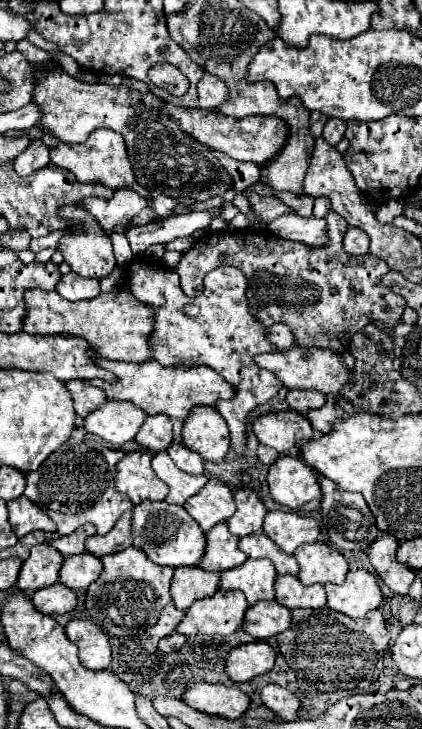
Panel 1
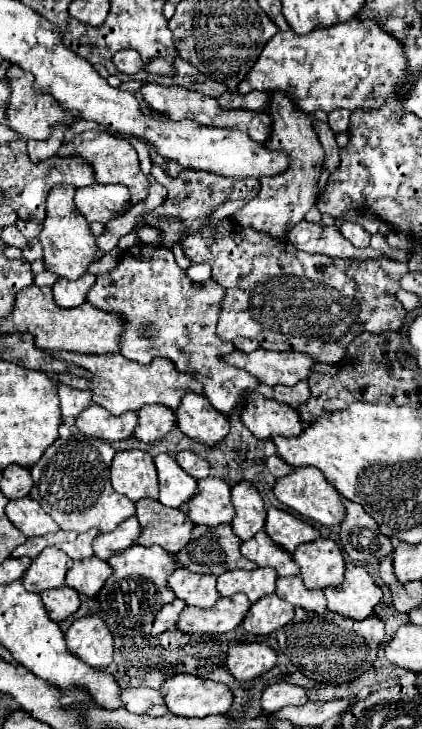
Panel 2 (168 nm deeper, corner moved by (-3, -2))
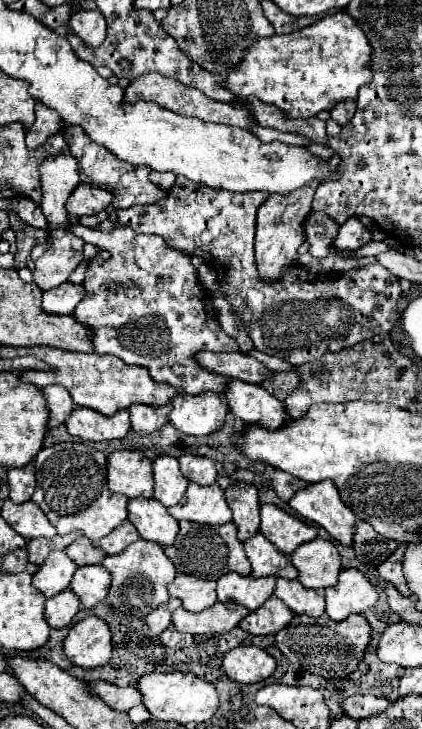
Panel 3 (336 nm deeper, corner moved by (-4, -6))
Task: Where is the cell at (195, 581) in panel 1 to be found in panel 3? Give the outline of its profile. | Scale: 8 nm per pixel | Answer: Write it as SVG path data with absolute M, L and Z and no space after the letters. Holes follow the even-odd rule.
M177 573L177 577L169 585L169 595L181 599L183 607L195 613L211 607L217 601L215 581L197 579L197 577L183 575L183 573Z

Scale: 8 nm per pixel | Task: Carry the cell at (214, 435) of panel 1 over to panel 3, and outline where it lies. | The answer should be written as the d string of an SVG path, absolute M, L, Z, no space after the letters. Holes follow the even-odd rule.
M205 391L199 395L183 395L179 393L171 401L173 409L169 413L169 421L187 435L211 435L219 431L225 423L227 401L213 391Z

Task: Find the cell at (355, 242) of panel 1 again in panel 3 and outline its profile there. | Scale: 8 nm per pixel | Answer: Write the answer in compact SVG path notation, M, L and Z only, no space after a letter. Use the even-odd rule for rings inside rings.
M353 215L341 225L335 245L339 251L353 251L353 249L363 247L369 241L371 241L371 231L361 223L357 215Z

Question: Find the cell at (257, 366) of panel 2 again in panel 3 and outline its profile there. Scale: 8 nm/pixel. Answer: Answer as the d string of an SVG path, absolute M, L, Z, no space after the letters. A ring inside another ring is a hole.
M201 351L197 353L197 363L207 371L213 371L225 377L235 377L245 383L261 383L265 377L273 373L265 365L261 365L257 359L245 357L243 353Z

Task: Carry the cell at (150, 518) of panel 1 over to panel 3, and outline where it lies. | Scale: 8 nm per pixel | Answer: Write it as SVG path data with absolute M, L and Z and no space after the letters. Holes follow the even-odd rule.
M129 499L129 521L139 535L147 541L155 541L163 547L171 545L179 533L179 523L169 511L155 499Z

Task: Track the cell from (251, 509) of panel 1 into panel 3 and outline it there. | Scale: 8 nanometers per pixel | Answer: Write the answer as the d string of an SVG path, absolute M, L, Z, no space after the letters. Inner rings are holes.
M233 481L225 489L225 499L233 511L233 523L237 525L239 541L247 541L259 531L259 501L255 485Z

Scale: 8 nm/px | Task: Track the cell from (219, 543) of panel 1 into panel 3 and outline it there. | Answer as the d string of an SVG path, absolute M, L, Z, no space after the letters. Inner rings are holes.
M179 521L181 529L173 541L173 545L165 547L165 555L173 561L179 573L201 577L201 579L219 579L225 573L239 573L249 575L251 565L243 551L243 543L237 539L235 523L225 525L197 525L191 521Z

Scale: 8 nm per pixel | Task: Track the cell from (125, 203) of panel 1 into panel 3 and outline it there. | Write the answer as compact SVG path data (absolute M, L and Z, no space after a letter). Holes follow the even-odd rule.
M79 183L77 189L73 189L73 193L69 195L65 209L67 209L67 213L77 215L77 217L91 215L91 213L103 211L105 207L109 207L111 201L113 201L113 195L107 189Z

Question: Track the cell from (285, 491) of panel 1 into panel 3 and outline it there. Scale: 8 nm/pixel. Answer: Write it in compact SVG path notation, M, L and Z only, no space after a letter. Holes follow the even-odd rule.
M319 481L307 485L289 501L289 505L307 521L323 527L341 545L349 547L353 543L357 517L341 501L333 481Z

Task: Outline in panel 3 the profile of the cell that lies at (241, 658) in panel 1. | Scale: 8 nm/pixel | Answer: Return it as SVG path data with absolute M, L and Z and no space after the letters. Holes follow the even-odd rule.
M235 647L223 657L223 669L235 683L259 683L273 675L275 659L259 647Z

